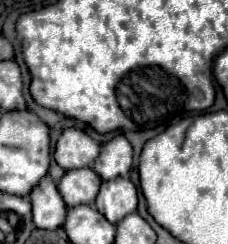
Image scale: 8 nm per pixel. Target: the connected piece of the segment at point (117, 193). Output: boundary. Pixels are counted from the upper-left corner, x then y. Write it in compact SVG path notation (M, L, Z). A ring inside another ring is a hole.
M118 177L112 181L102 181L100 193L96 197L96 211L102 213L110 223L118 223L128 213L134 213L138 205L138 193L130 179Z

